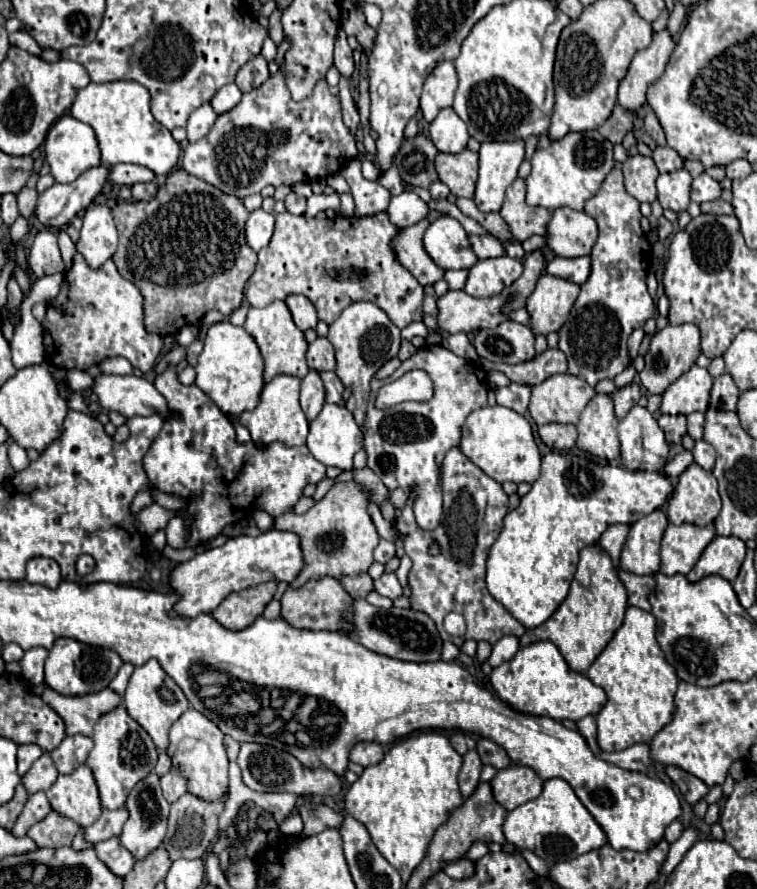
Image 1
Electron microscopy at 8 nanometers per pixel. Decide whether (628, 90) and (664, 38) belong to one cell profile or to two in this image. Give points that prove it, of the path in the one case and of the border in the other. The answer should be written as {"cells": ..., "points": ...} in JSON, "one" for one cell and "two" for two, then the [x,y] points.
{"cells":"one","points":[[630,92],[657,70]]}

